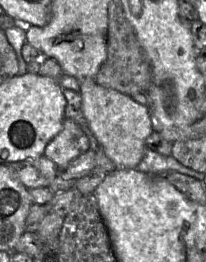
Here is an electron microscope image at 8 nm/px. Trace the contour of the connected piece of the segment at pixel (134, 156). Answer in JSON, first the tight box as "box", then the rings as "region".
{"box":[79,78,153,169],"region":[[[94,78],[79,79],[82,111],[90,130],[116,169],[136,169],[147,150],[146,140],[153,132],[149,108],[132,97],[99,85]]]}

